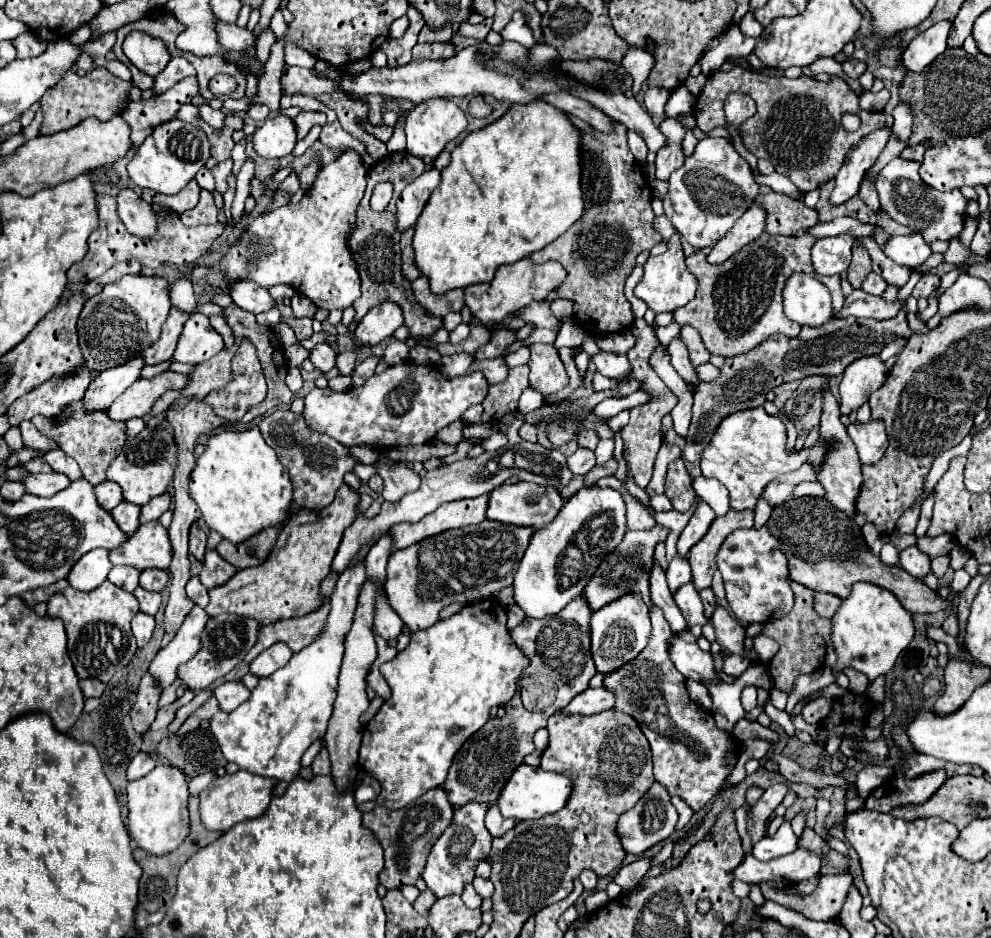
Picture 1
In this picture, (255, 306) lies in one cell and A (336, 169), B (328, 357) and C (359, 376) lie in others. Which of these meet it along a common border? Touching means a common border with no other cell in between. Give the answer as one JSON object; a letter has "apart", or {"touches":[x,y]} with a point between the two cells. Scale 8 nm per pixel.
{"A":{"touches":[248,279]},"B":"apart","C":"apart"}

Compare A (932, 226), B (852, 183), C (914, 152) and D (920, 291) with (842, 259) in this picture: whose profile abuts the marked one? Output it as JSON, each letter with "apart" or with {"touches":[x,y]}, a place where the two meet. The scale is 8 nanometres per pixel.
{"A":"apart","B":"apart","C":"apart","D":"apart"}

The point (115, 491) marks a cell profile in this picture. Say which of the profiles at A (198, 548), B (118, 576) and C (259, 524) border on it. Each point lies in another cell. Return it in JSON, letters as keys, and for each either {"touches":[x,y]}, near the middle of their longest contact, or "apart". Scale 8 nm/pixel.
{"A":"apart","B":"apart","C":"apart"}

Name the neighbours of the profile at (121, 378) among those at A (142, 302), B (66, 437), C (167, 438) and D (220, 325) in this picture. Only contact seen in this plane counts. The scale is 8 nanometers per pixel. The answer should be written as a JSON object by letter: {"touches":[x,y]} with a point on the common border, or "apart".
{"A":{"touches":[121,364]},"B":{"touches":[93,408]},"C":"apart","D":"apart"}

